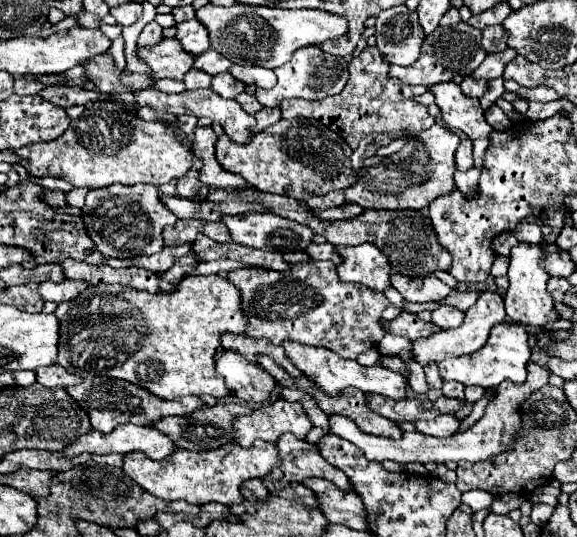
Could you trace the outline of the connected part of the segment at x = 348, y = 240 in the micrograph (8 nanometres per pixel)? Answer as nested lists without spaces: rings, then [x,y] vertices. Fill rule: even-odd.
[[[259,194],[259,202],[277,216],[313,228],[315,234],[325,236],[331,244],[337,246],[357,246],[363,242],[375,244],[389,258],[389,264],[397,274],[417,278],[417,276],[431,276],[435,274],[435,270],[449,272],[451,268],[451,254],[445,248],[439,248],[439,240],[435,236],[435,230],[431,228],[431,220],[427,220],[427,216],[423,216],[421,210],[365,210],[361,216],[351,220],[325,222],[319,220],[317,216],[311,216],[307,208],[301,208],[297,200],[287,196]]]

